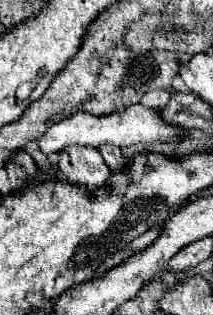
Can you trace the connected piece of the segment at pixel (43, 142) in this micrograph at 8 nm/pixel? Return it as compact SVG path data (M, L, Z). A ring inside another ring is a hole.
M137 103L135 107L129 107L123 113L113 113L113 115L105 115L105 117L95 117L83 111L77 111L73 115L69 115L67 119L61 119L57 123L53 123L45 135L41 135L37 139L37 145L41 149L43 155L51 155L51 153L59 153L61 149L69 147L69 145L89 145L89 147L99 147L103 143L111 143L117 147L125 147L125 145L133 145L133 143L153 143L153 141L179 141L181 133L177 129L173 129L169 123L165 123L155 109L147 109L141 103Z

